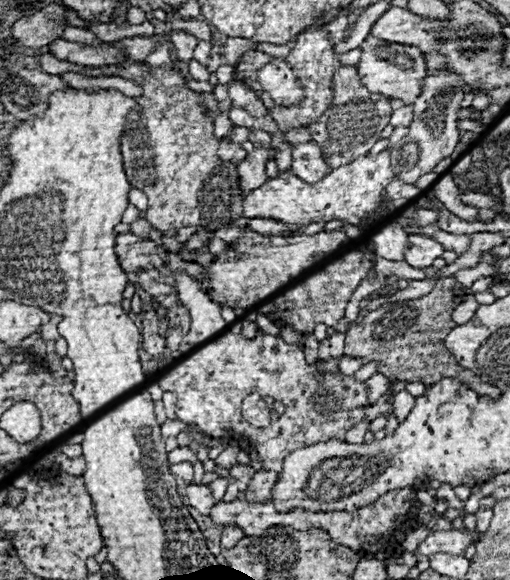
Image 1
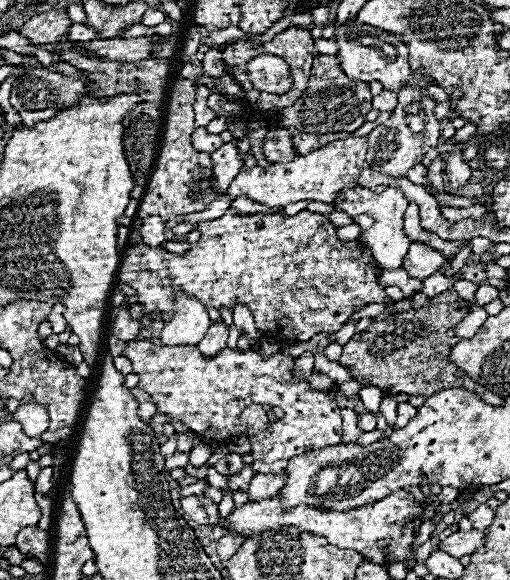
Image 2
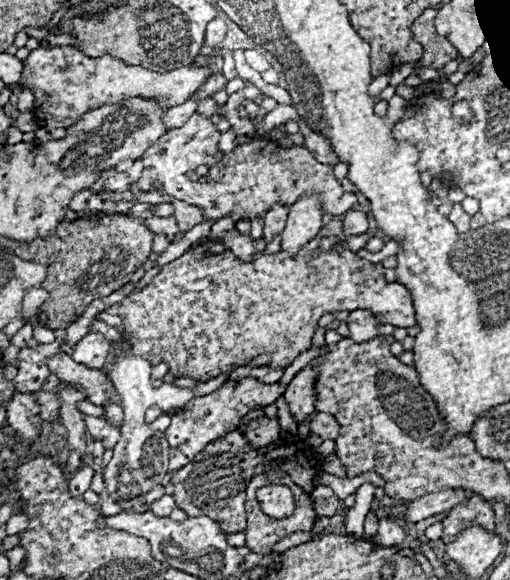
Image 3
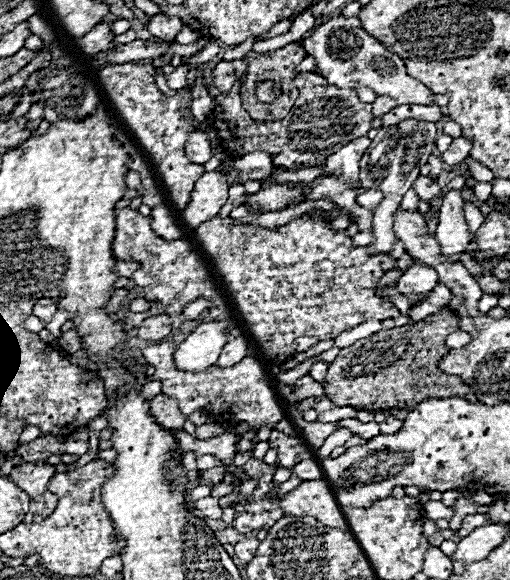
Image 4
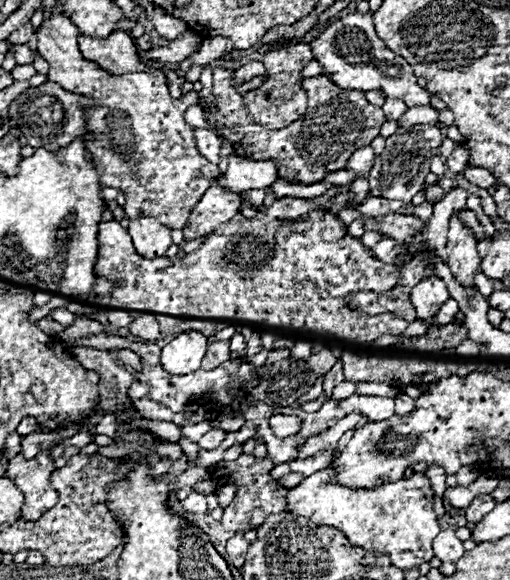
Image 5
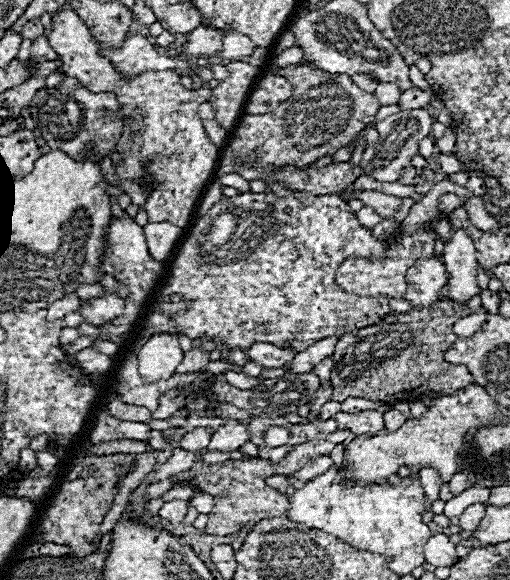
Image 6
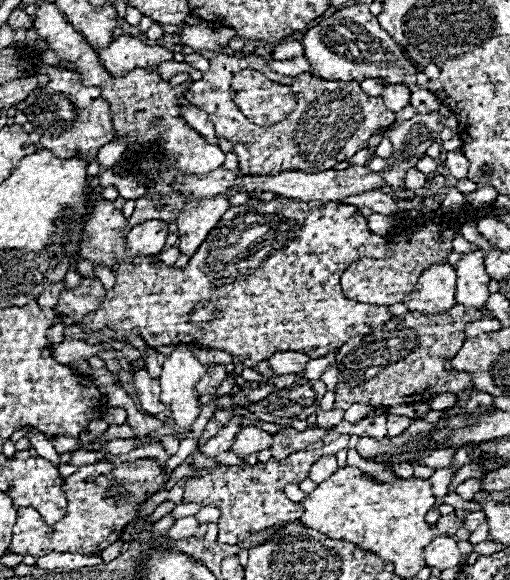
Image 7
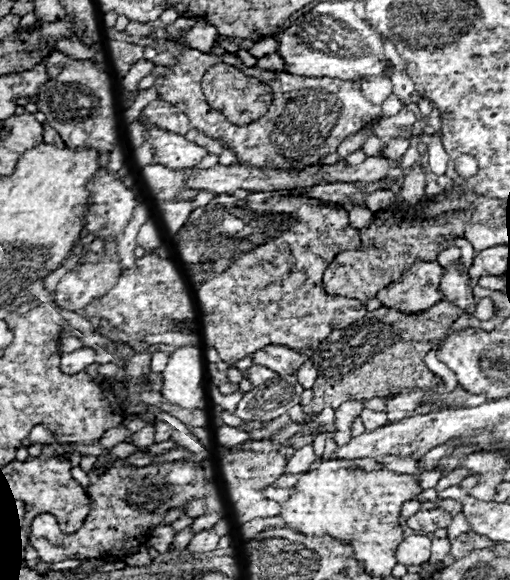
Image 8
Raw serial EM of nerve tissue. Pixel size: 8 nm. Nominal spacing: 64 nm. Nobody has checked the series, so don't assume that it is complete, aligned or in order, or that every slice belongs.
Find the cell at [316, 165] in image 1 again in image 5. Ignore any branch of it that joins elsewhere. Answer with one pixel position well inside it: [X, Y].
[244, 174]

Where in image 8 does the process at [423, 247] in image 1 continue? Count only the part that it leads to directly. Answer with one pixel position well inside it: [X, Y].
[419, 290]

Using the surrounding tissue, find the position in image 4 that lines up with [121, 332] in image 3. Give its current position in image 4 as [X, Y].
[382, 287]

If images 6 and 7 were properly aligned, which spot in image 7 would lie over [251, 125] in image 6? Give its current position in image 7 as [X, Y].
[265, 133]

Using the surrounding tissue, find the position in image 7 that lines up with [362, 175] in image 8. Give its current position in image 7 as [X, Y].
[380, 181]

